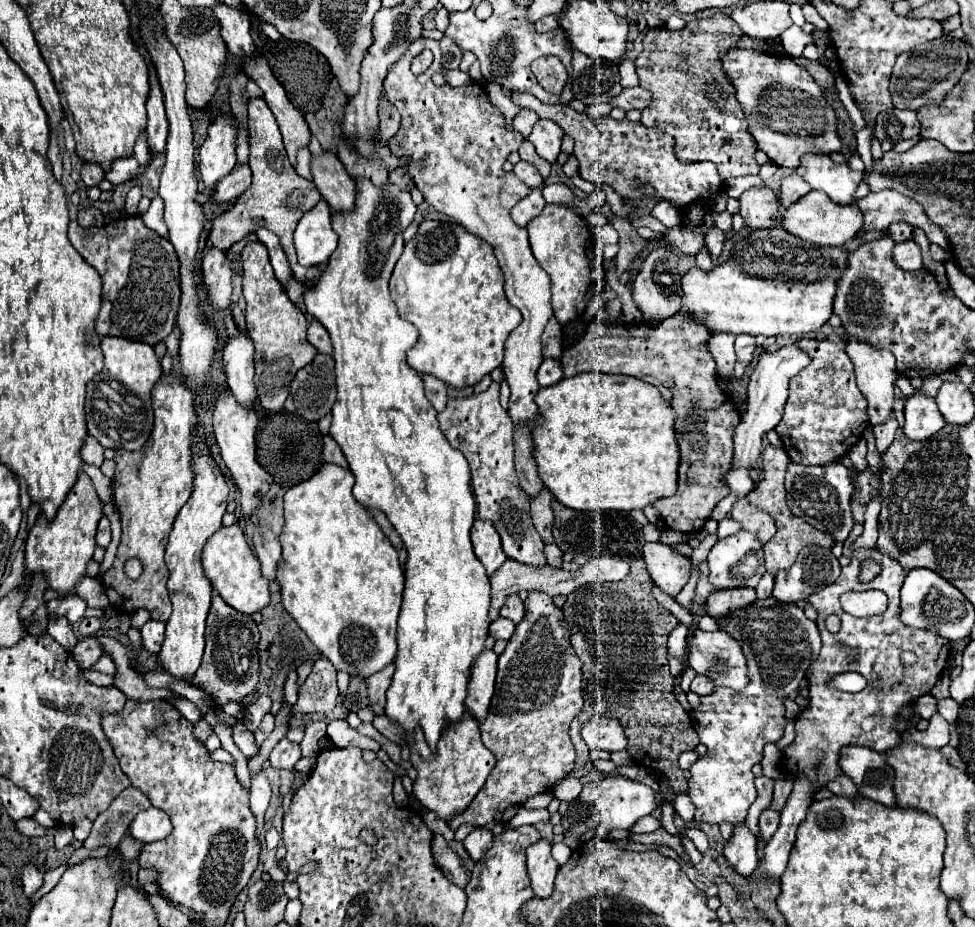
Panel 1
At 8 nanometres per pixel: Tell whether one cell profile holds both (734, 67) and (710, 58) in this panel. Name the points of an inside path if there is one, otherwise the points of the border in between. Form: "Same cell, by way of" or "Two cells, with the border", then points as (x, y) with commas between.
Two cells, with the border (737, 47), (731, 49), (723, 57), (723, 69), (734, 85), (737, 101), (741, 104), (748, 123), (749, 133), (753, 135), (758, 143)

